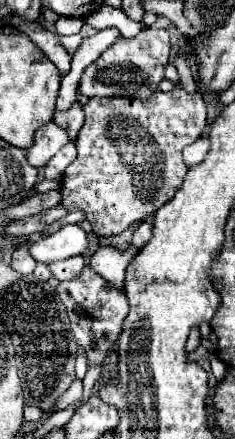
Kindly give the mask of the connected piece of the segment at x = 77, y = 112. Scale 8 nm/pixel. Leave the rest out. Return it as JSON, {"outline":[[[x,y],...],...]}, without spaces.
{"outline":[[[75,102],[67,112],[55,112],[53,122],[57,122],[59,128],[67,130],[69,140],[75,142],[81,126],[83,126],[83,118],[85,118],[85,116],[83,116],[83,110],[81,110],[81,106]]]}

